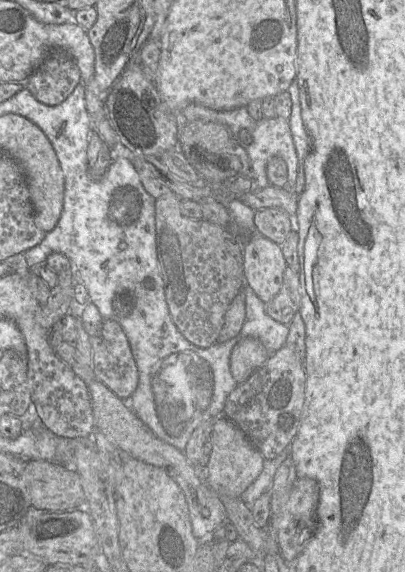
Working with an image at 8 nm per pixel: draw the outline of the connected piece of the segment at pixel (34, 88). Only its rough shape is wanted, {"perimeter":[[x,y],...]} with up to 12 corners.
{"perimeter":[[52,50],[26,81],[41,103],[61,104],[81,83],[75,60]]}

